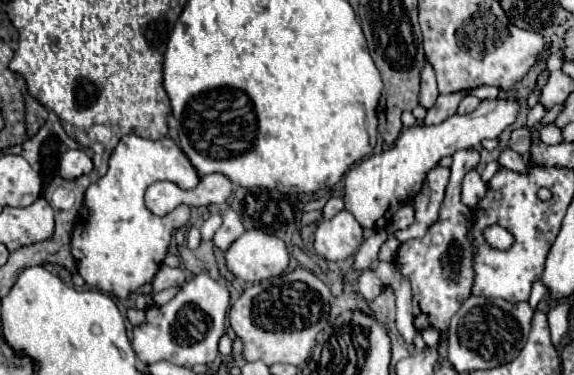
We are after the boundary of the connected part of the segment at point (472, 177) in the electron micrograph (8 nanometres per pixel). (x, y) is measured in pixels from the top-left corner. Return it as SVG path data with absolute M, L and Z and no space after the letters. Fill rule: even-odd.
M476 171L468 173L468 177L464 177L464 183L462 183L462 203L474 209L478 201L484 197L484 193L486 193L486 183L482 183L480 175Z

